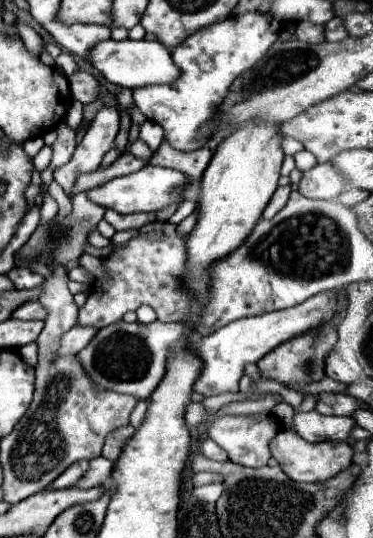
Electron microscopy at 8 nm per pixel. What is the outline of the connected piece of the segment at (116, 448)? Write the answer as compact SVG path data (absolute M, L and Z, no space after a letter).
M126 425L126 427L122 427L122 429L116 429L116 431L106 439L106 445L104 445L102 455L104 455L106 459L116 461L116 459L120 457L120 453L122 453L124 445L128 443L128 439L134 437L134 433L136 433L136 429L134 429L132 425Z

